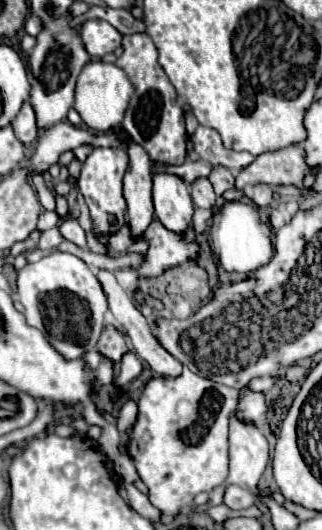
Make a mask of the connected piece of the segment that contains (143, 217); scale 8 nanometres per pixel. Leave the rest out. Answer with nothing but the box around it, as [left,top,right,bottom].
[123,140,153,240]

